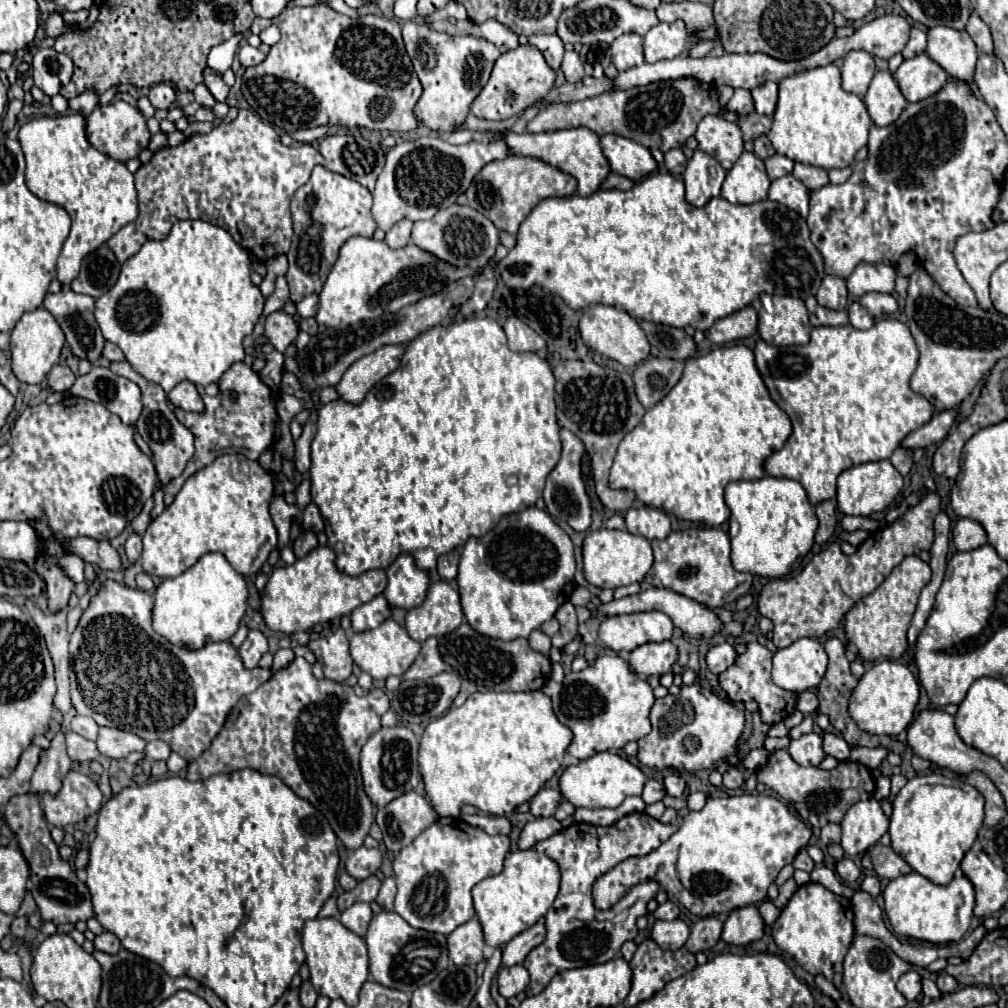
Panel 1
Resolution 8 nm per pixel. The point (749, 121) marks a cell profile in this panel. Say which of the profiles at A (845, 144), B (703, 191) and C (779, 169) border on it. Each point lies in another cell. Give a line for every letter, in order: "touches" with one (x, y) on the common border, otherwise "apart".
A: touches (771, 125)
B: apart
C: apart

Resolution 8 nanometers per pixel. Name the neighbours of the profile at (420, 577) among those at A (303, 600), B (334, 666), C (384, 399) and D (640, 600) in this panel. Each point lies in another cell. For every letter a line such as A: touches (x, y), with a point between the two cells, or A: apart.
A: touches (386, 581)
B: apart
C: touches (412, 558)
D: apart

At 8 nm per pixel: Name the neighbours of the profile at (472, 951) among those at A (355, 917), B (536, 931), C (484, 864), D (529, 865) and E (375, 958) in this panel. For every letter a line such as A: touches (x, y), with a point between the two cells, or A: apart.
A: apart
B: apart
C: touches (460, 924)
D: touches (481, 929)
E: touches (447, 949)

